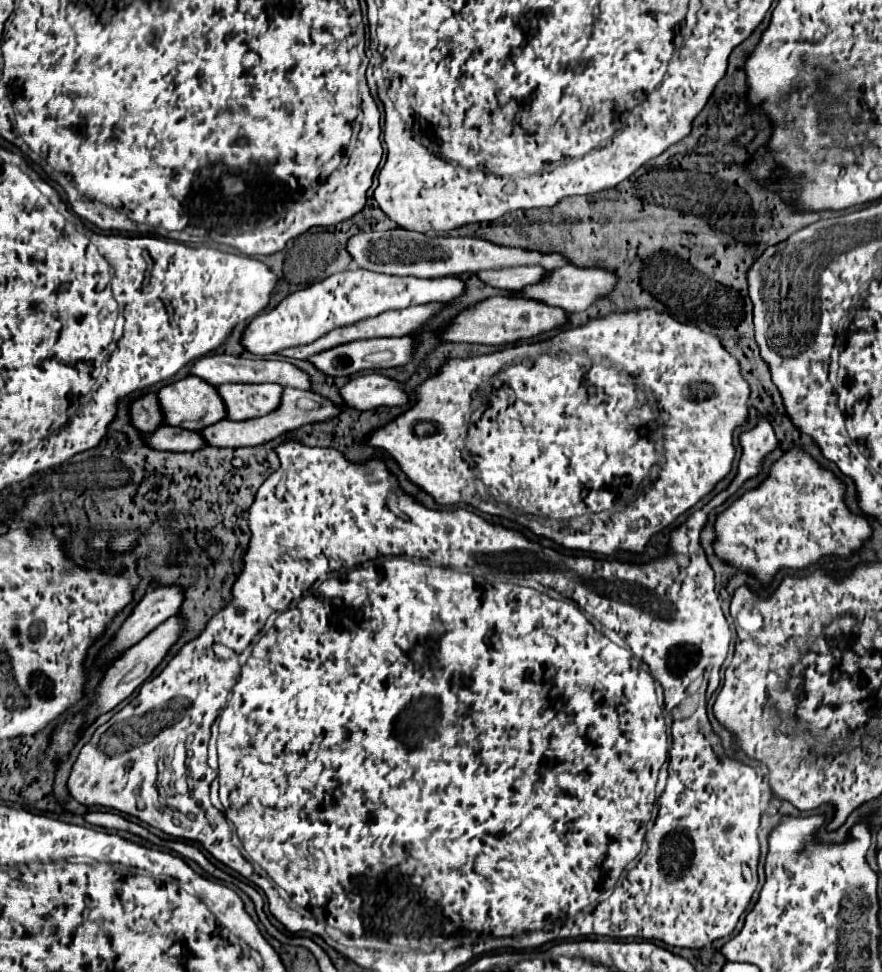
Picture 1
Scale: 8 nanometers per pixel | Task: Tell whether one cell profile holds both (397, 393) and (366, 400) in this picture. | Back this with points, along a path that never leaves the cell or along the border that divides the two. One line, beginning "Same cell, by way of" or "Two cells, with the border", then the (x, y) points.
Same cell, by way of (381, 394)

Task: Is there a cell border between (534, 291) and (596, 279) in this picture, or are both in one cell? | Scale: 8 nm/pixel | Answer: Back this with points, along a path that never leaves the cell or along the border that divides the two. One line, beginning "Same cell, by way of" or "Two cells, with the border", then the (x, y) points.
Same cell, by way of (566, 294)

